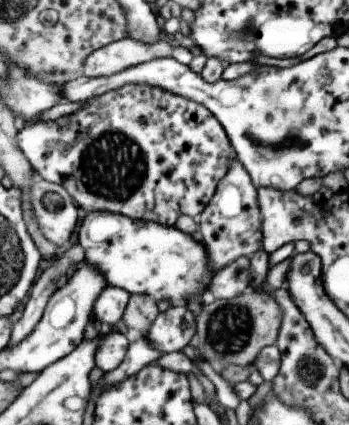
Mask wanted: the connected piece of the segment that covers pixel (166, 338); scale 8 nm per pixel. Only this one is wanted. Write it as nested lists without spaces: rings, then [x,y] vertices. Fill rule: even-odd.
[[[187,307],[159,312],[144,337],[161,354],[188,351],[195,342],[196,320]]]

